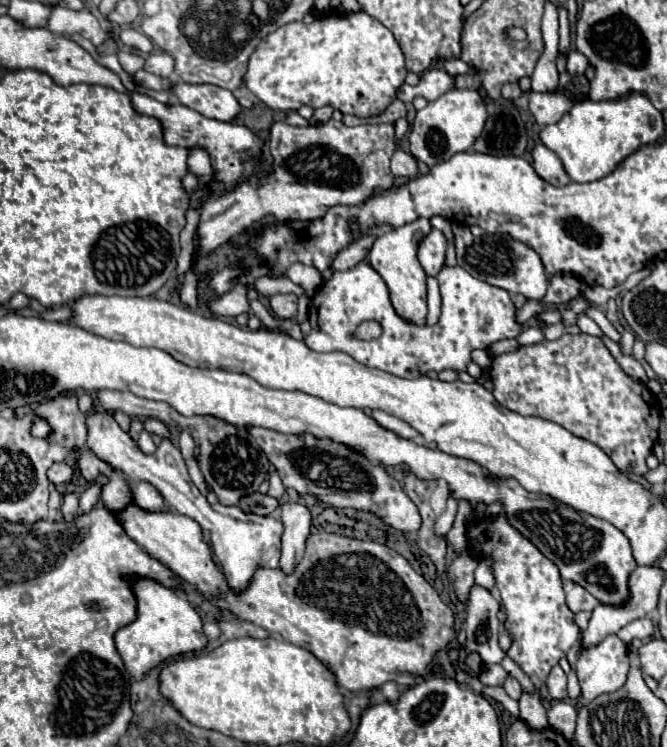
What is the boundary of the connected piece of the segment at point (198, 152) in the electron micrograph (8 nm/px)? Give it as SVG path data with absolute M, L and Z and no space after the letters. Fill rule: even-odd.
M193 148L191 154L189 154L189 170L193 174L199 176L199 184L209 184L209 180L213 178L211 176L211 162L209 162L209 156L203 148Z

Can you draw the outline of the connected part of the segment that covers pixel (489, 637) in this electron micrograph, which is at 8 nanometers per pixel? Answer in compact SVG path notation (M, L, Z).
M479 584L471 586L469 598L467 598L469 616L465 620L465 632L467 632L465 648L471 652L479 652L481 658L491 664L497 664L505 658L505 652L497 644L499 608L501 604L491 590Z

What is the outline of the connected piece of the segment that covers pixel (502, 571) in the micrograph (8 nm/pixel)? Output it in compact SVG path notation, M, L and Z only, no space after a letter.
M501 514L499 518L485 518L471 526L467 532L469 540L475 542L475 552L495 560L493 574L501 594L501 604L505 606L505 630L513 644L507 656L517 662L523 672L529 674L537 686L535 694L523 694L519 700L521 720L527 720L531 728L547 728L547 712L539 702L539 688L545 684L551 668L567 654L567 650L577 642L579 628L573 622L573 612L565 604L565 592L561 586L561 576L557 566L547 560L527 538L523 538Z

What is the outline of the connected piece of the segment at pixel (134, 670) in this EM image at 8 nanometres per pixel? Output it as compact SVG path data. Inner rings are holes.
M137 578L133 582L133 592L137 598L137 618L115 634L115 644L127 672L135 680L143 680L149 670L163 664L171 656L197 652L207 646L207 636L203 634L199 614L175 590L149 578Z

